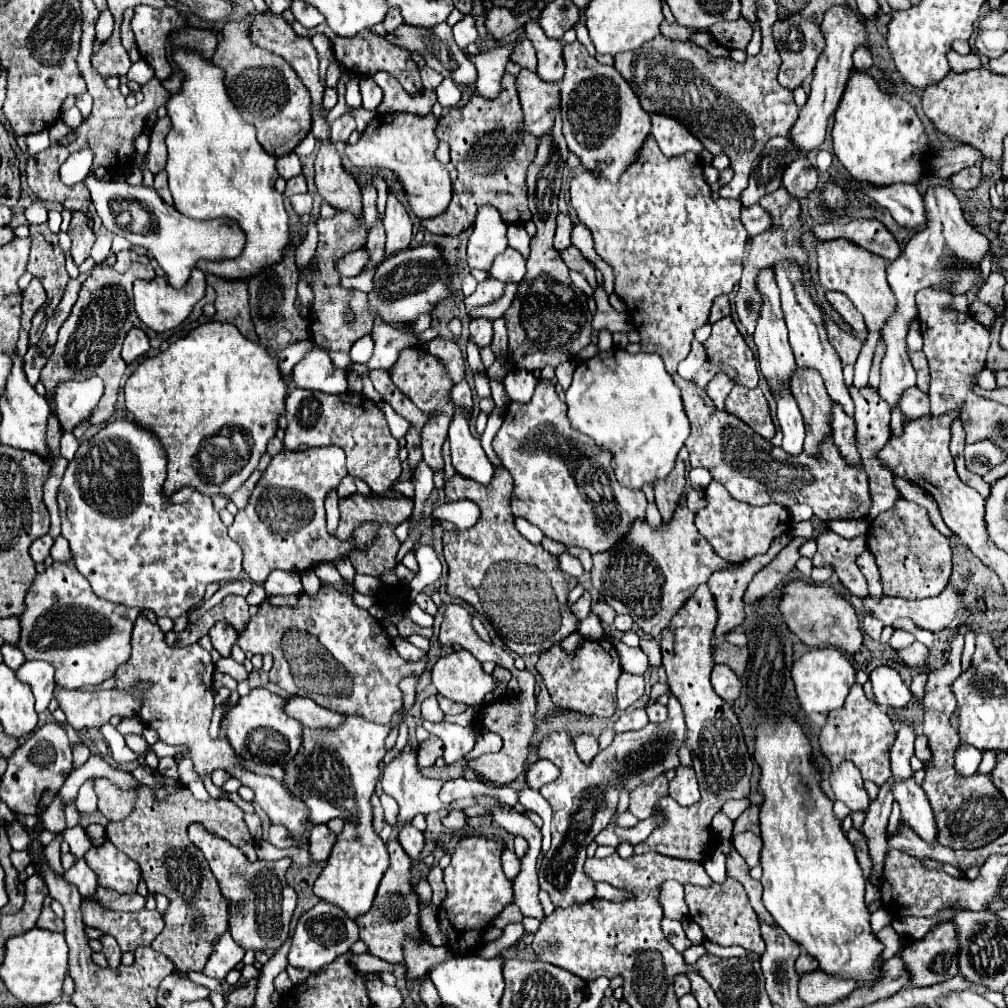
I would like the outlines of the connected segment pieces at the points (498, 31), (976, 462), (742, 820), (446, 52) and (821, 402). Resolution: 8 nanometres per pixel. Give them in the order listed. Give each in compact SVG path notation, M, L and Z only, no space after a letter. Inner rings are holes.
M540 2L532 12L526 12L526 14L522 14L520 18L516 18L516 16L510 14L508 8L498 8L498 6L494 6L494 8L488 10L484 26L486 26L486 30L492 34L494 40L506 40L512 32L518 32L520 24L528 22L530 18L538 18L538 14L540 14L542 8L544 8L544 2Z
M992 440L968 444L964 450L964 458L966 458L966 468L980 476L1006 460L1002 450Z
M750 806L750 808L734 822L734 832L738 834L738 832L742 832L742 830L750 830L750 832L760 834L758 814L760 814L760 806Z
M442 22L438 24L436 28L412 28L408 24L400 24L394 32L386 32L384 38L396 46L402 46L404 50L408 52L418 52L424 60L426 60L426 66L430 66L432 70L440 72L444 78L450 78L454 80L456 84L474 84L478 74L476 74L476 66L468 60L468 56L464 54L464 50L458 48L458 44L454 42L454 36L452 36L452 28Z
M798 368L792 376L792 392L806 424L804 452L820 456L818 444L832 436L832 400L818 372Z

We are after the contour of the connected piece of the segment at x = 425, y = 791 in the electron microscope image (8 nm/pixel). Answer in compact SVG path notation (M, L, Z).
M398 752L382 770L382 778L380 778L380 784L382 784L382 790L386 794L390 794L398 806L400 806L400 816L398 816L398 826L394 828L394 832L400 830L400 826L404 826L406 822L410 822L418 812L438 812L438 810L463 810L472 809L474 807L475 801L472 799L467 799L467 801L452 802L452 804L444 804L440 800L440 788L444 784L444 780L430 780L426 776L420 774L420 770L416 768L416 754L412 752Z

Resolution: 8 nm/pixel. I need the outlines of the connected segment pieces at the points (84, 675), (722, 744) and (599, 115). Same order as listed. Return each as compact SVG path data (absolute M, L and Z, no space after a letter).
M54 562L50 568L36 576L32 588L26 594L26 612L20 616L22 636L18 648L24 652L26 660L50 662L56 670L56 684L64 688L98 686L104 680L112 678L116 668L130 658L130 636L138 614L138 608L128 608L98 598L92 592L88 580L76 570L74 562Z
M700 584L690 596L684 608L672 618L668 628L660 636L662 664L666 668L666 682L670 692L682 704L686 716L686 746L692 752L692 766L696 766L696 780L702 792L702 800L694 806L680 806L669 796L656 802L652 814L662 812L664 822L652 830L652 834L634 846L634 854L644 854L656 850L658 854L692 860L702 864L710 850L714 848L712 818L722 810L728 800L750 796L750 776L754 762L746 750L744 734L740 722L728 702L724 702L710 684L710 672L714 668L714 628L718 612L708 584Z
M578 40L572 44L564 44L564 62L566 74L560 80L560 96L562 96L560 108L568 148L580 158L586 170L604 176L608 182L616 182L624 174L624 168L628 168L628 164L634 164L638 160L640 148L644 146L644 140L650 136L650 114L642 110L636 94L632 92L630 84L620 76L620 72L614 66L600 64L594 56L588 54L588 50Z

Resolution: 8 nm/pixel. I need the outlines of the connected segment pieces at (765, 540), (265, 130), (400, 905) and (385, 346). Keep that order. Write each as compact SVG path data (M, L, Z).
M716 480L706 488L706 502L706 508L696 512L696 528L700 536L712 544L714 552L728 562L744 562L758 554L766 554L772 540L790 530L790 516L784 506L748 506L746 502L734 500L730 492Z
M252 16L228 20L222 28L224 38L218 44L212 62L224 70L224 86L228 96L240 116L256 128L262 148L280 158L294 152L294 148L312 128L310 92L284 58L260 48L250 40L250 26Z
M392 836L386 842L386 848L390 854L390 866L384 872L384 878L378 886L378 894L376 894L372 908L366 914L358 916L356 924L360 930L360 940L368 946L368 952L372 956L378 956L390 964L402 964L402 960L404 960L404 956L402 956L404 936L412 936L418 942L424 942L424 938L418 932L418 898L412 892L410 858L404 852L404 848L400 848L400 842L396 840L396 836Z
M379 313L375 314L372 338L374 338L376 348L374 348L374 356L368 362L370 372L376 368L390 368L398 360L398 354L402 348L406 348L408 344L410 346L418 344L418 338L414 334L388 326L380 318Z

